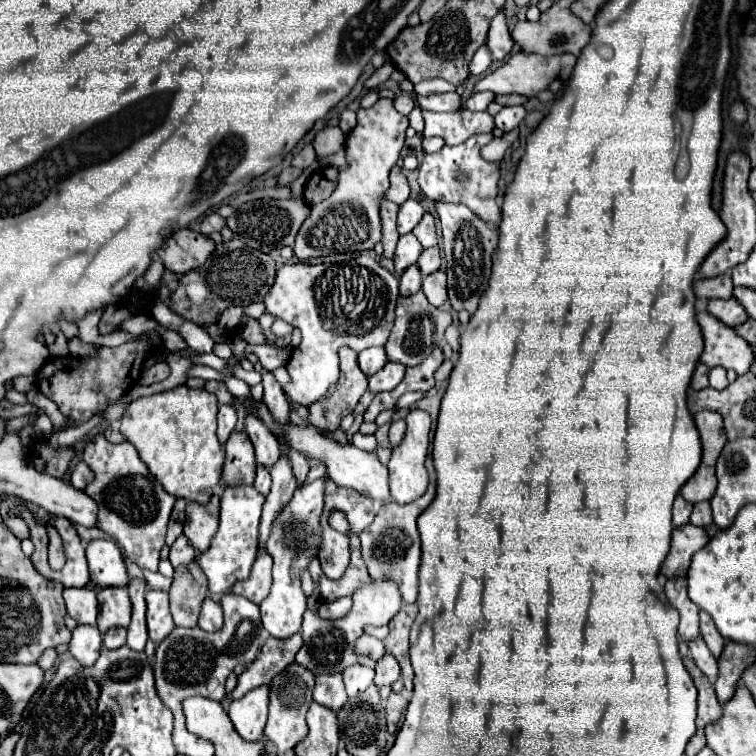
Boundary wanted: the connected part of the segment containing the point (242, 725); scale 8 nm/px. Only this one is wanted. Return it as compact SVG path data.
M259 686L247 692L243 698L231 702L227 714L243 740L255 742L263 736L263 728L267 722L267 704L269 686Z

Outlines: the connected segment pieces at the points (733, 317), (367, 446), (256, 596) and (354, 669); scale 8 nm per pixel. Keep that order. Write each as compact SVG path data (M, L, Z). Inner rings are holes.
M735 298L709 300L707 312L711 312L711 316L715 316L717 320L721 320L723 324L727 324L731 328L735 328L747 320L747 312L743 310L743 306Z
M357 432L357 434L351 436L351 444L357 446L357 448L361 448L361 450L367 450L367 452L373 452L375 446L377 446L373 434L367 436L367 434L361 434L361 432Z
M267 552L257 556L249 578L243 582L237 582L233 586L233 594L245 596L247 600L261 604L267 598L269 588L271 588L271 564L273 564L273 560Z
M355 664L355 666L349 666L347 670L343 670L341 676L343 676L343 682L345 682L347 694L355 696L355 694L361 694L363 690L369 688L369 684L373 682L375 670L367 668L363 664Z

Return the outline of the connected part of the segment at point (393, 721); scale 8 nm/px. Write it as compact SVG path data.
M391 692L391 696L387 698L387 708L385 708L385 712L387 712L387 726L389 726L391 732L395 732L395 728L401 722L405 710L407 710L407 700L401 694Z

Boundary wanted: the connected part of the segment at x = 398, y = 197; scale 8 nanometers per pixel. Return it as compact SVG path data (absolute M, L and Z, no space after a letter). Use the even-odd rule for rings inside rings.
M393 166L393 170L391 170L391 186L389 186L385 198L395 204L403 204L409 198L409 184L399 166Z

